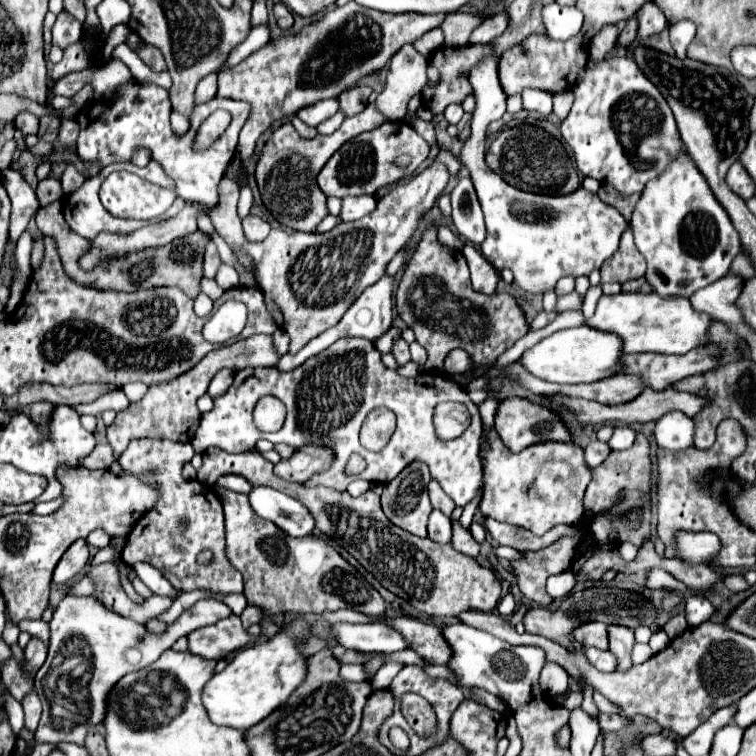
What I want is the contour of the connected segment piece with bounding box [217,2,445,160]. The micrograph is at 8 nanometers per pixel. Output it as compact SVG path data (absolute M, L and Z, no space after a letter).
M349 2L327 12L323 20L307 26L297 36L271 40L237 66L221 72L217 96L251 104L251 116L239 134L239 158L245 160L253 154L259 136L273 124L273 120L291 116L299 108L315 104L317 100L339 96L361 76L383 68L403 44L439 28L443 20L443 14L385 14Z

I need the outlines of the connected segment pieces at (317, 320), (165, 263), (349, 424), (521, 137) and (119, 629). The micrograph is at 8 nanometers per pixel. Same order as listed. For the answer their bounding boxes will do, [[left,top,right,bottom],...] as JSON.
[[211,162,447,354],[57,230,211,298],[193,338,481,506],[485,124,579,196],[35,596,233,746]]

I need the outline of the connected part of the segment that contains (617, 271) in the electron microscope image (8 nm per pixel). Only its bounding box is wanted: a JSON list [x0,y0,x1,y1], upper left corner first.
[601,230,645,284]

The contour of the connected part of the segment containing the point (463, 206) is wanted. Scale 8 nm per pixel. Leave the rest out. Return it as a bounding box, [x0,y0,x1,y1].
[451,176,485,244]

